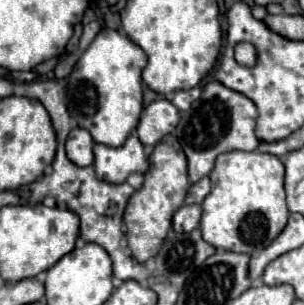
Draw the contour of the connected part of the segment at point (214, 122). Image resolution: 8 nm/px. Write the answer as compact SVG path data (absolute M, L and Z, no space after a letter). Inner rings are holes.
M217 80L207 82L201 98L191 106L189 112L181 114L181 122L175 132L189 162L189 180L197 182L207 176L213 170L215 158L223 152L255 150L259 146L259 140L255 136L255 120L257 108L247 96L223 86Z

